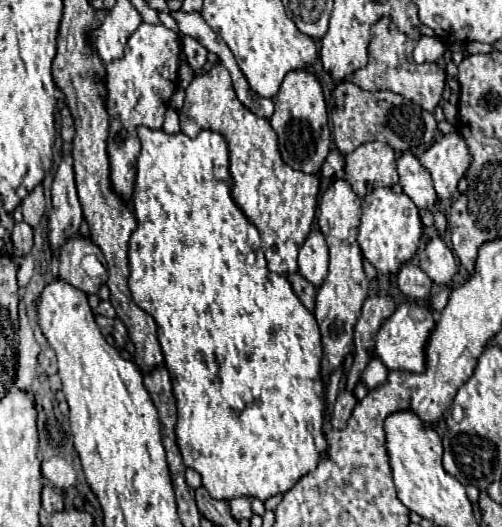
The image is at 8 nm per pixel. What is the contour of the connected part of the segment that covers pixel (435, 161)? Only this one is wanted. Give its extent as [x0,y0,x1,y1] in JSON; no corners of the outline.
[420,133,470,199]

